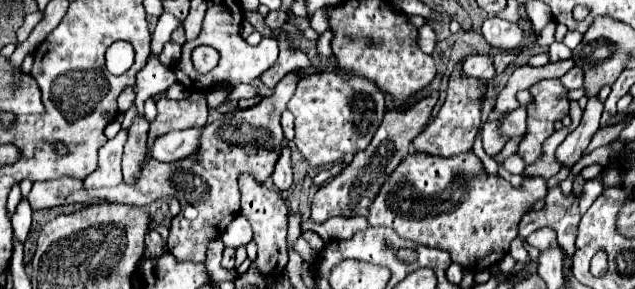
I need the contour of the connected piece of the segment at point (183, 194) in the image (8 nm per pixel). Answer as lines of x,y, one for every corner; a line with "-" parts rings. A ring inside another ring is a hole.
297,68
283,76
281,82
275,86
273,94
263,98
259,104
245,110
235,108
233,112
221,114
215,120
207,122
201,128
197,154
191,154
177,162
159,162
153,158
145,158
137,180
133,184
121,182
115,188
85,188
83,180
75,180
71,176
44,182
36,181
27,196
29,204
33,210
43,210
61,204
83,204
93,198
99,198
119,204
141,206
141,194
175,196
181,204
181,212
171,222
167,248
173,256
177,256
177,260
205,260
209,238
217,238
233,220
235,212
239,212
237,176
241,172
249,172
257,178
257,182
265,182
273,174
281,150
287,146
279,118
281,112
287,108
289,98
295,94
297,82
301,80
301,72
303,70

